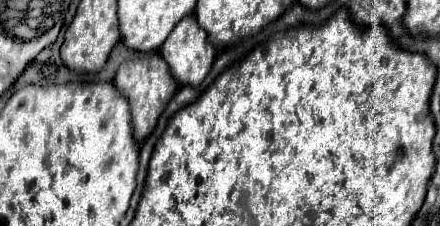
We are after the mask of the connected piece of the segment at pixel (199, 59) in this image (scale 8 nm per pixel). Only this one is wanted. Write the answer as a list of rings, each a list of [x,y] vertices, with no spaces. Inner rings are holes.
[[[185,16],[171,30],[159,52],[167,62],[171,76],[181,86],[193,88],[205,80],[215,60],[215,48],[207,42],[207,34],[199,30],[195,16]]]

